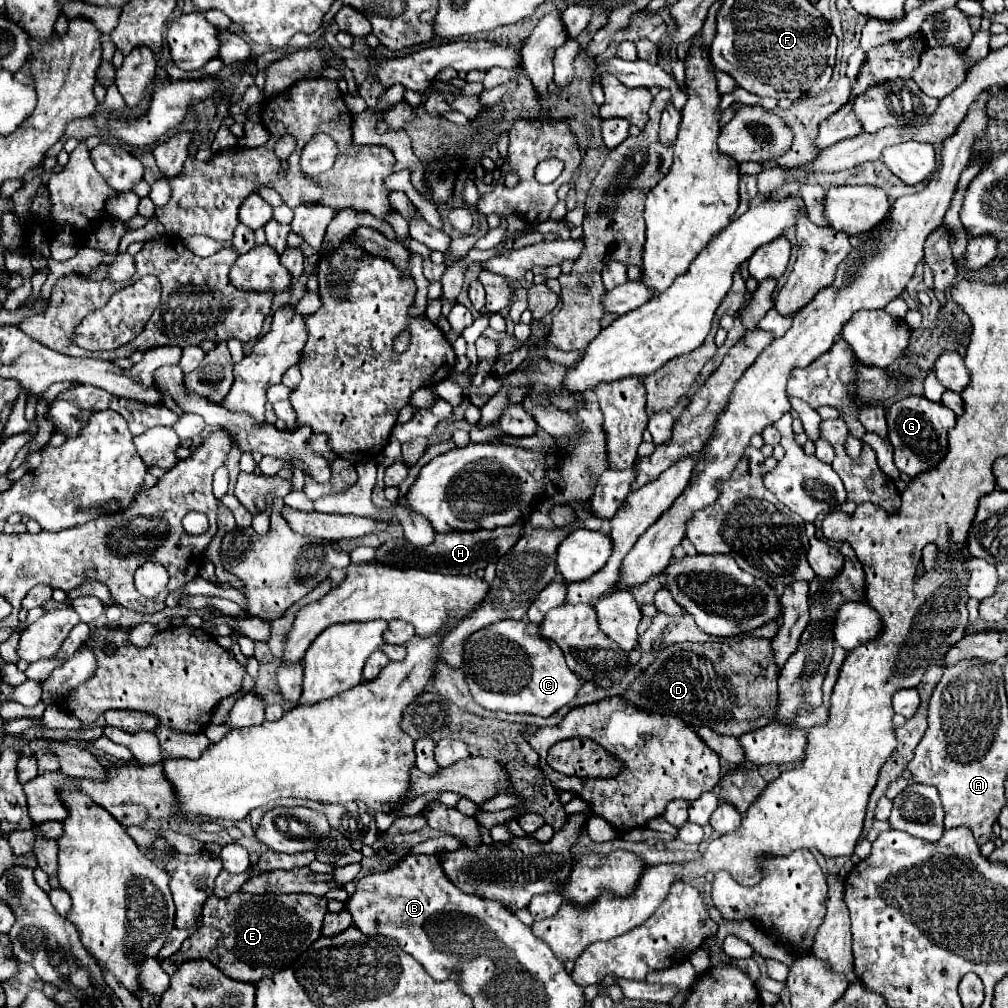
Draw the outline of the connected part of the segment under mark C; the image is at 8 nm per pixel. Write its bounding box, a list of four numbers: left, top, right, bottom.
[462,620,584,716]

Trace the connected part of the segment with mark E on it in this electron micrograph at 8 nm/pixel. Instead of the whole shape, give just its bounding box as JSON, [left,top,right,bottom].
[162,892,328,984]

